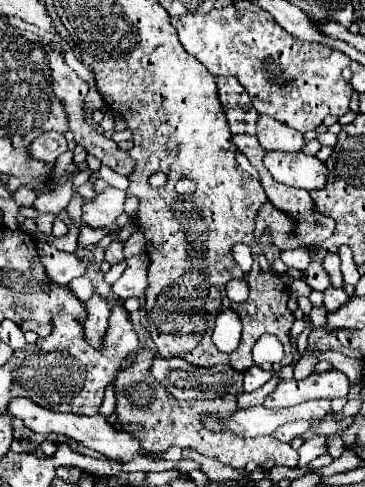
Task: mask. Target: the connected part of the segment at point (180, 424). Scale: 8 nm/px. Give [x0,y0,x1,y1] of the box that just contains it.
[114,349,299,471]

